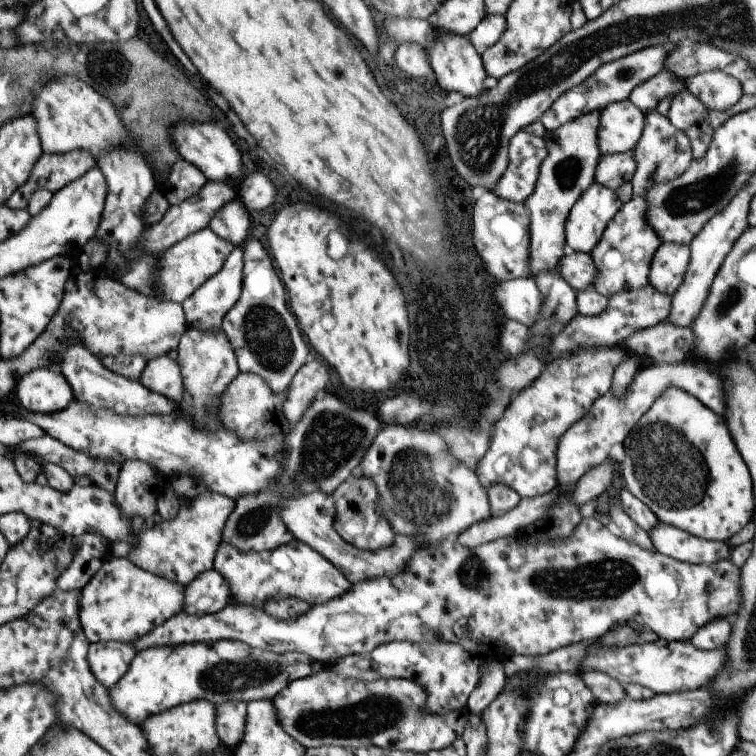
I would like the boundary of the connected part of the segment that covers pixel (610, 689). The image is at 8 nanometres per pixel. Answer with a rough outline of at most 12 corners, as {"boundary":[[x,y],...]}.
{"boundary":[[599,670],[581,672],[597,704],[615,706],[623,685]]}

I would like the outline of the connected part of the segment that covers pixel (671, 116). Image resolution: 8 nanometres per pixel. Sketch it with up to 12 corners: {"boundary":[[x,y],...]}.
{"boundary":[[685,89],[671,97],[666,117],[684,131],[708,109]]}

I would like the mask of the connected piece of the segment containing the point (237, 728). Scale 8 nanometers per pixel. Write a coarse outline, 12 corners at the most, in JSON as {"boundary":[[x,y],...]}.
{"boundary":[[246,702],[215,705],[220,746],[233,750],[244,731]]}

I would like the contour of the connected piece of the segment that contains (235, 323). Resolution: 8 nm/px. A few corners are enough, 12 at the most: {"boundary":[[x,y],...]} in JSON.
{"boundary":[[261,242],[221,329],[239,371],[285,392],[310,359]]}

